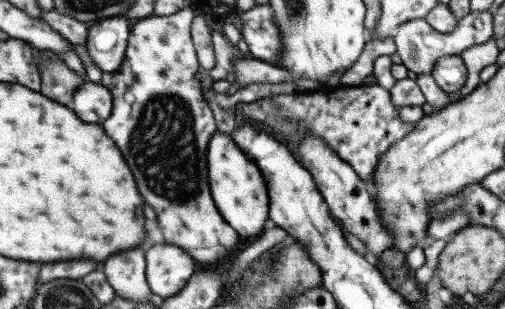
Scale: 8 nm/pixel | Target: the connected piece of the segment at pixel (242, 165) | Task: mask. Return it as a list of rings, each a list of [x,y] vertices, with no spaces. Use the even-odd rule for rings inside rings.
[[[215,131],[206,146],[209,192],[225,223],[242,239],[258,236],[269,225],[268,194],[260,171],[234,145],[228,135]]]

